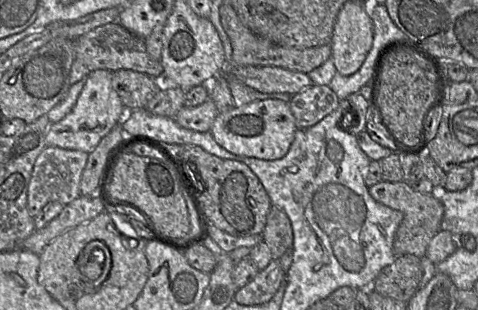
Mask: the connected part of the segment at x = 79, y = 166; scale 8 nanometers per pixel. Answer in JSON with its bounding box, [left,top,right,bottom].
[27,147,88,217]

